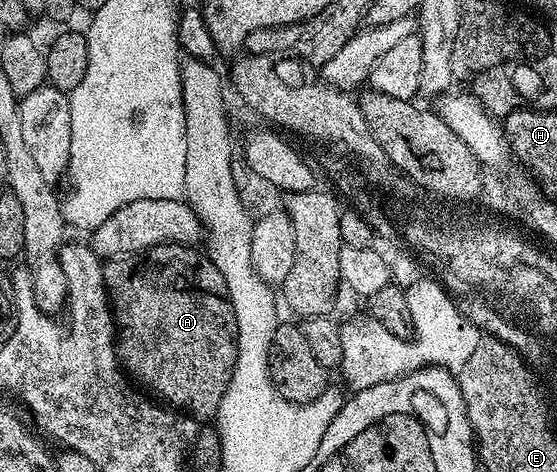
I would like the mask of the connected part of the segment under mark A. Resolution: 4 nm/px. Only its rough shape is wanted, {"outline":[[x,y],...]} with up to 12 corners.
{"outline":[[204,251],[104,261],[122,369],[196,420],[237,364]]}

